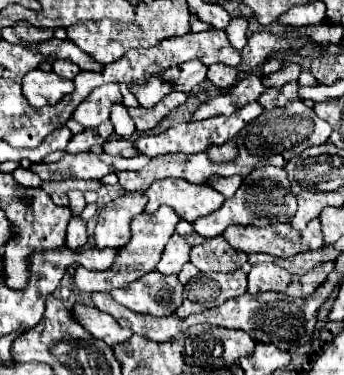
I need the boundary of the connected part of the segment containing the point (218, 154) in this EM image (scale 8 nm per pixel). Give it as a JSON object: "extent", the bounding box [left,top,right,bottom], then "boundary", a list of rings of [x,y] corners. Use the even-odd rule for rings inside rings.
{"extent":[206,139,238,163],"boundary":[[[230,139],[224,145],[210,145],[210,149],[206,149],[206,155],[208,155],[208,159],[212,163],[228,163],[228,161],[234,161],[238,157],[236,139]]]}

